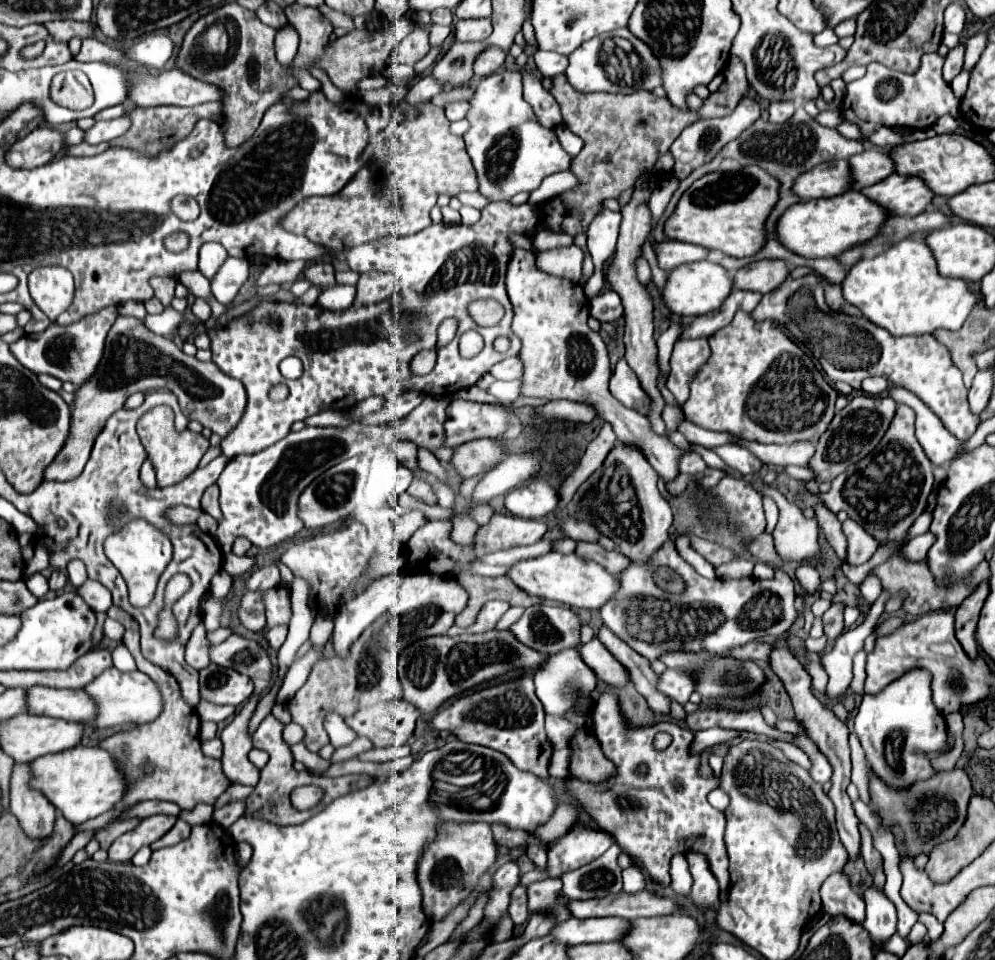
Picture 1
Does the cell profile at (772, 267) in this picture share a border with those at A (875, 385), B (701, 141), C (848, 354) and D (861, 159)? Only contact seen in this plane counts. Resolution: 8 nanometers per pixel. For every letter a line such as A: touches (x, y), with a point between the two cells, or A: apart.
A: apart
B: apart
C: touches (777, 286)
D: apart

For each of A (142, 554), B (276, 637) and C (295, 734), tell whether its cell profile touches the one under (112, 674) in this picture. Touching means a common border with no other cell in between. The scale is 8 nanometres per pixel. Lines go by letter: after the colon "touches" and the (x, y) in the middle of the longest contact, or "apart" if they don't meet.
A: apart
B: apart
C: apart

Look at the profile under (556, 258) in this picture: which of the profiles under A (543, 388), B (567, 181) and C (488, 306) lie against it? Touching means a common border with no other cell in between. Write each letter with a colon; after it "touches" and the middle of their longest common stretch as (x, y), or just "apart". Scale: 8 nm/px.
A: touches (551, 273)
B: apart
C: apart

